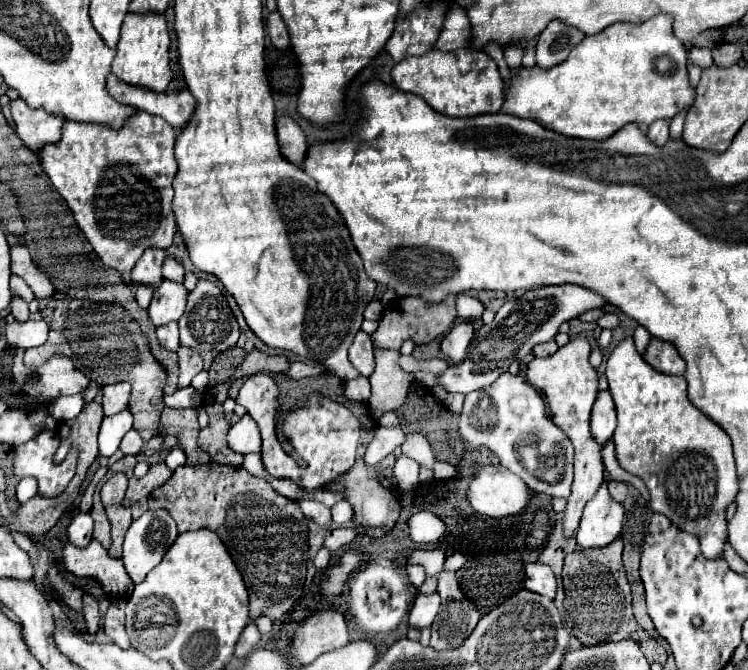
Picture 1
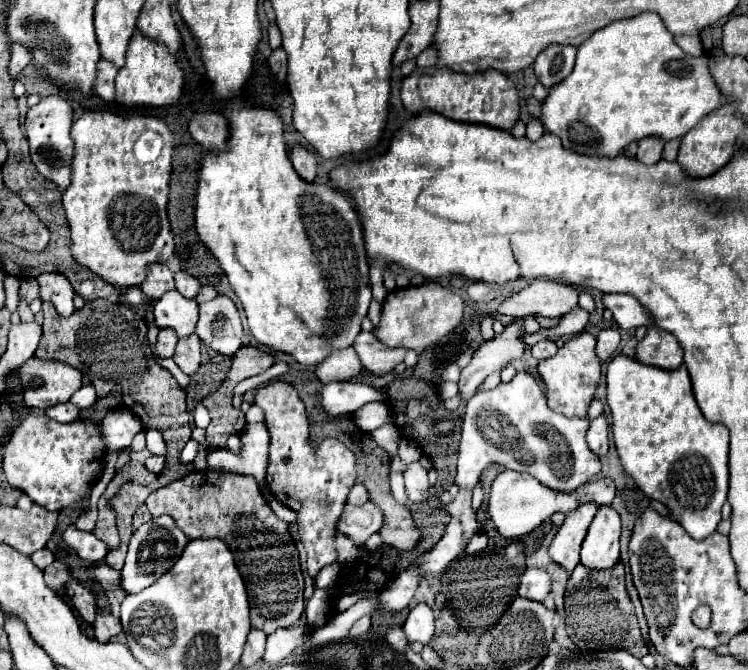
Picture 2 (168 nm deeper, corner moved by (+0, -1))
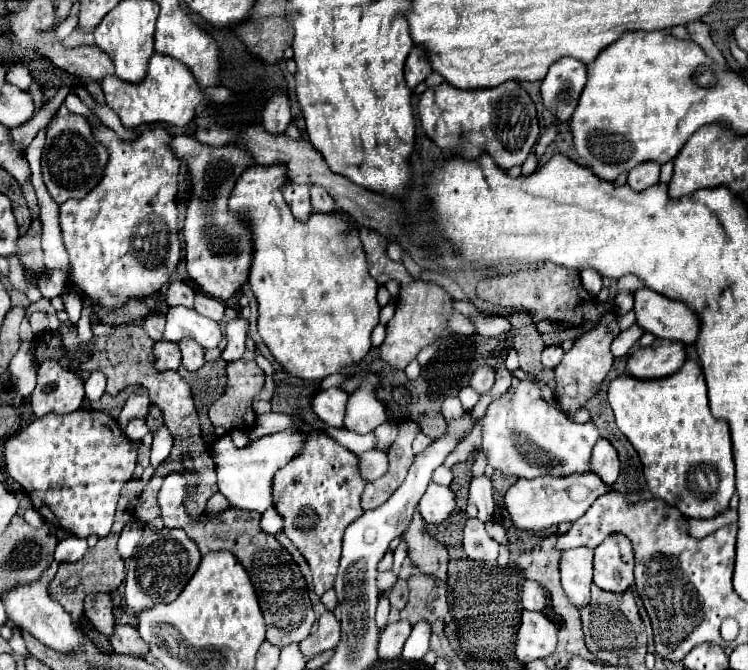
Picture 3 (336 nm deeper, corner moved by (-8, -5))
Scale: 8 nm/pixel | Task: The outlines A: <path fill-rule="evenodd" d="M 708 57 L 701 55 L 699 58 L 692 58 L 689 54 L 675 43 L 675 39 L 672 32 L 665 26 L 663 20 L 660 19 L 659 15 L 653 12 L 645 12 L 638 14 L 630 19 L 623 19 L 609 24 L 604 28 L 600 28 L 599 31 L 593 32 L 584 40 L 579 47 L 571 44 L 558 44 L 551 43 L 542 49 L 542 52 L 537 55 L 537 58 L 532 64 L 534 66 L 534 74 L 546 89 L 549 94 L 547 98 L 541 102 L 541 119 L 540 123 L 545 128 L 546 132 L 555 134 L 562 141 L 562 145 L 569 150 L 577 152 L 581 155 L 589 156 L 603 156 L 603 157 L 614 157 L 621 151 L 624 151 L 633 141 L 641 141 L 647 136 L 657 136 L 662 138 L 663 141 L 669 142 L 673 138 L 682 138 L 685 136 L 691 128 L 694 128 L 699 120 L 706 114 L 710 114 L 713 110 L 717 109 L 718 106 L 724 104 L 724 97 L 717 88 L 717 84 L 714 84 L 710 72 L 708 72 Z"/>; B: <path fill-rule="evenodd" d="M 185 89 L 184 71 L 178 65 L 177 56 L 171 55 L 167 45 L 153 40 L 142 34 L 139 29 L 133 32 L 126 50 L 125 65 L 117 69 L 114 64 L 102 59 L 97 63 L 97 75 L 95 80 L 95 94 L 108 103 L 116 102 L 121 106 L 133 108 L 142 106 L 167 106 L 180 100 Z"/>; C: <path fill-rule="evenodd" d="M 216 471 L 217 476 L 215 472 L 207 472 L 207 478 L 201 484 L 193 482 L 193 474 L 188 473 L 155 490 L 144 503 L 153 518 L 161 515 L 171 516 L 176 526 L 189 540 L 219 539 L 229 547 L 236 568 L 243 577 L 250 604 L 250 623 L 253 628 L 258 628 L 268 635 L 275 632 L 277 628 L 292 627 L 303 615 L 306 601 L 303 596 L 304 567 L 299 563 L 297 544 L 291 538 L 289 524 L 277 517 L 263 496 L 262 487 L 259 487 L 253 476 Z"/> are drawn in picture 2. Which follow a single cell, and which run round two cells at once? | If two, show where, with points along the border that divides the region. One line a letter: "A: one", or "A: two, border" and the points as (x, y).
A: two, border (577, 47), (572, 70), (548, 89)
B: two, border (118, 69), (114, 77), (115, 101)
C: one

